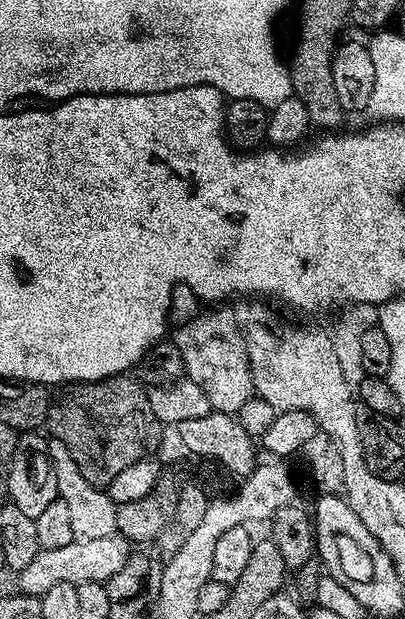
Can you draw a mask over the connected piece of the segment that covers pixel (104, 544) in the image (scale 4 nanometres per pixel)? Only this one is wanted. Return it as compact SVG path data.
M119 534L89 540L75 539L70 546L62 546L58 550L41 550L30 566L19 569L19 591L25 596L41 597L46 590L50 590L50 586L58 586L58 582L75 585L95 580L106 582L122 568L122 562L126 562L129 554L129 541Z

